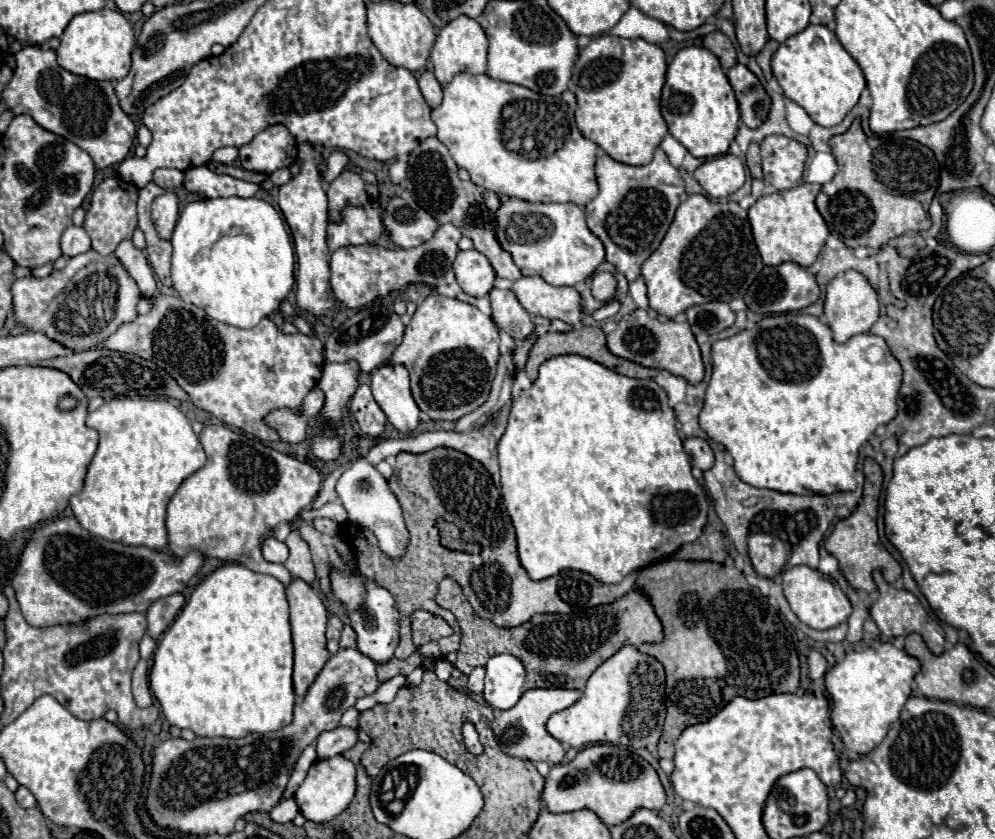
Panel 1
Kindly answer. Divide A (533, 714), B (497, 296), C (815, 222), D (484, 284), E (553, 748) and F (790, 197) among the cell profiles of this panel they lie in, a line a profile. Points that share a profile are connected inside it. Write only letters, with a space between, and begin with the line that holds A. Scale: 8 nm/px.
A E
B
C F
D

